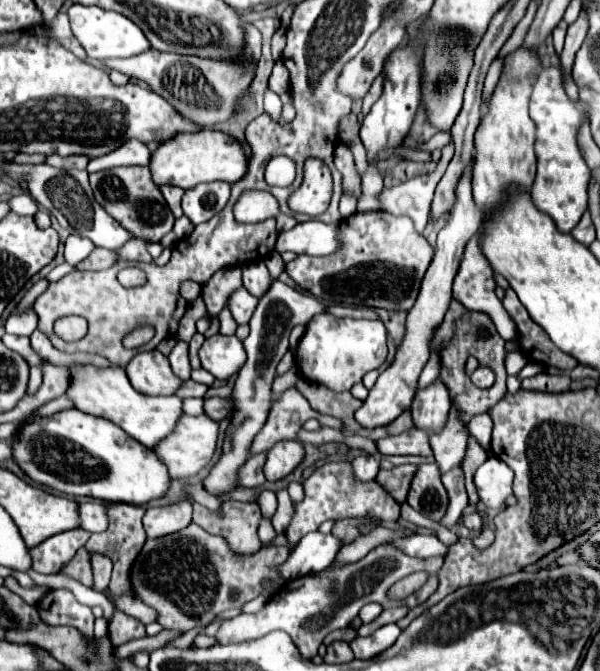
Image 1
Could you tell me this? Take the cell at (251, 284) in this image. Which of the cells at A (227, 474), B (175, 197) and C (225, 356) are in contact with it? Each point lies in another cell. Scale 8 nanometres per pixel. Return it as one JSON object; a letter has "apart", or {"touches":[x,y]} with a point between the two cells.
{"A":{"touches":[268,288]},"B":"apart","C":"apart"}

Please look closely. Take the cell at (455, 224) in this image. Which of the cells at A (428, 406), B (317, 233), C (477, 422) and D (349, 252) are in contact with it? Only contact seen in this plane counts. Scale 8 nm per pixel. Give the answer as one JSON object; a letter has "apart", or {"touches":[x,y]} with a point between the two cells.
{"A":{"touches":[413,399]},"B":"apart","C":"apart","D":{"touches":[422,279]}}

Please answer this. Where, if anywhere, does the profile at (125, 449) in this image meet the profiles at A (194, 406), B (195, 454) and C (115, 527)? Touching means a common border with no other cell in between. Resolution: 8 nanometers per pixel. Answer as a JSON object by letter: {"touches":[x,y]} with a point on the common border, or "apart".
{"A":"apart","B":{"touches":[161,462]},"C":{"touches":[124,502]}}

